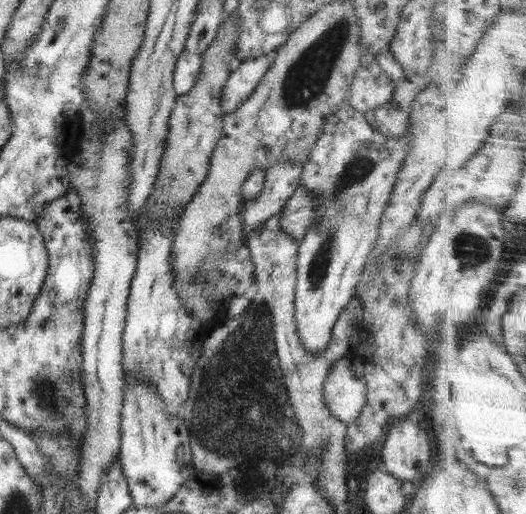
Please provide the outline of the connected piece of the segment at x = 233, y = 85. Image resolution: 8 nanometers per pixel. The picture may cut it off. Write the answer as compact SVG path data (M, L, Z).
M273 50L261 57L249 58L234 67L222 87L220 106L223 113L231 113L253 93L275 58L276 50Z

